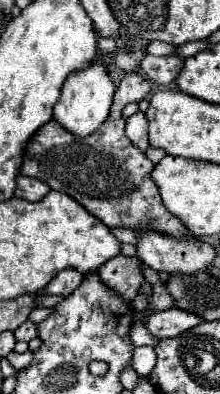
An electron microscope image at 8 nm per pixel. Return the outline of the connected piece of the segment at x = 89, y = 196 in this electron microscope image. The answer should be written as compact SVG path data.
M139 73L125 75L115 91L113 107L107 121L87 137L75 137L71 133L65 133L65 129L55 121L45 123L29 139L19 173L47 183L53 191L67 193L69 197L79 201L89 213L101 219L107 227L159 229L163 233L169 233L171 237L191 235L177 217L167 213L159 197L159 189L149 175L155 165L125 135L125 119L121 117L123 107L131 101L145 99L149 91L149 79Z

